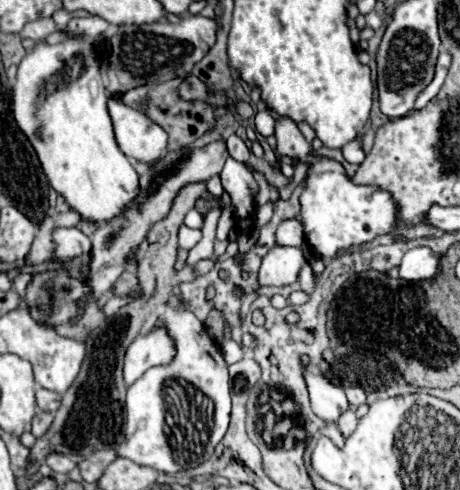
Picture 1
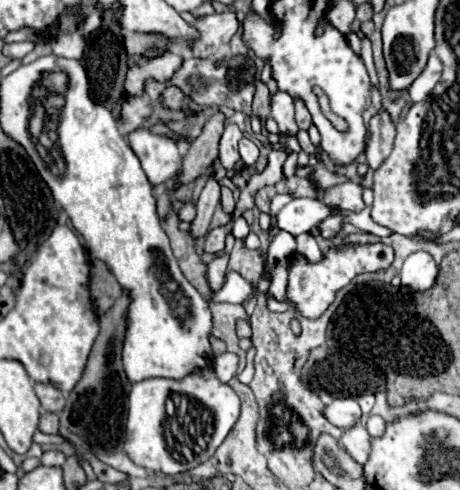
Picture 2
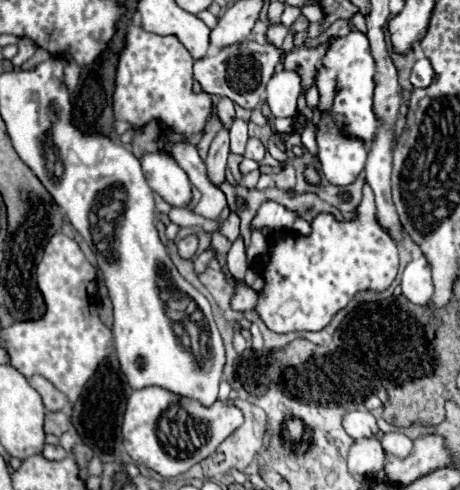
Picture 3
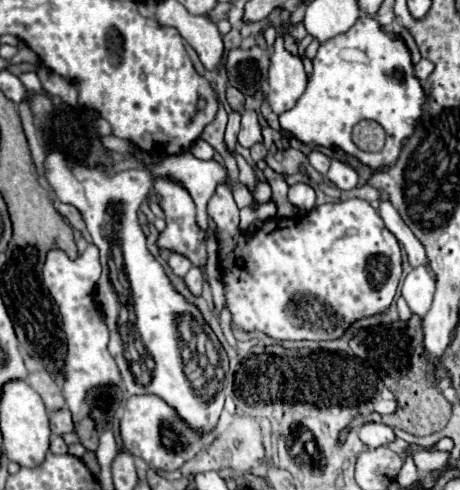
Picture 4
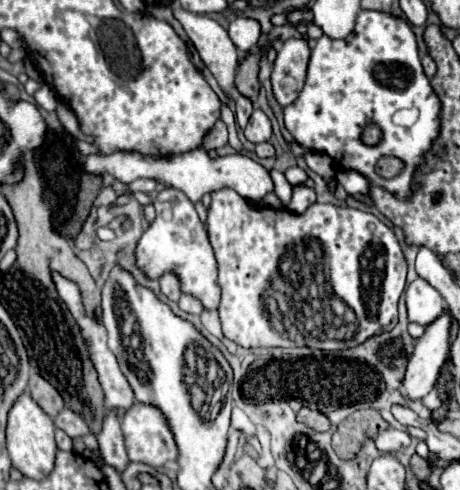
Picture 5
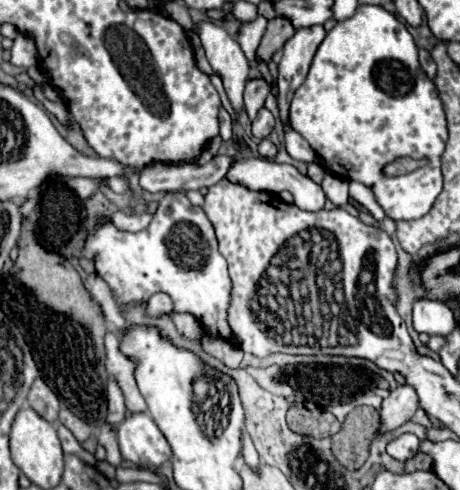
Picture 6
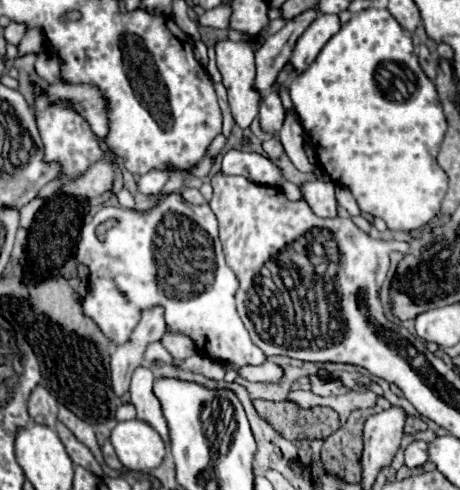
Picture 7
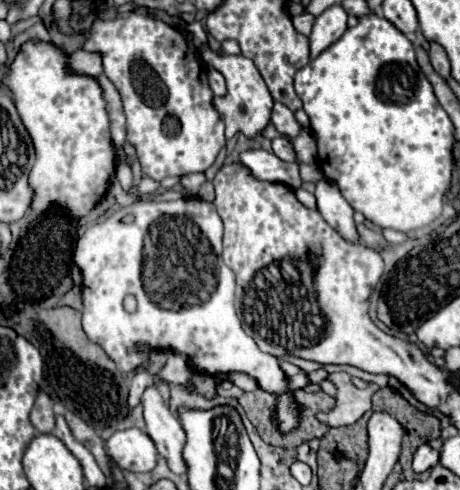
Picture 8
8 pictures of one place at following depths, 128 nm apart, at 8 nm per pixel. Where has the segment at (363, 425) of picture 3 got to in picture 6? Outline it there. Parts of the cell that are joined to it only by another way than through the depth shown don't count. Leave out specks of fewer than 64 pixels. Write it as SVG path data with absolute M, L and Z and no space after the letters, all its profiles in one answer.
M402 434L402 436L394 438L392 442L388 442L386 452L396 460L406 462L408 458L412 458L418 452L418 448L420 448L420 440L414 434Z

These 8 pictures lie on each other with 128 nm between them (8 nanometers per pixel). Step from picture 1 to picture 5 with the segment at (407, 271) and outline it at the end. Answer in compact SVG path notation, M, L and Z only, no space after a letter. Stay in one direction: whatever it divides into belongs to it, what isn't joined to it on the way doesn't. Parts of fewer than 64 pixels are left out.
M416 278L412 284L406 286L406 308L408 318L426 326L428 322L436 320L444 310L442 296L422 278Z

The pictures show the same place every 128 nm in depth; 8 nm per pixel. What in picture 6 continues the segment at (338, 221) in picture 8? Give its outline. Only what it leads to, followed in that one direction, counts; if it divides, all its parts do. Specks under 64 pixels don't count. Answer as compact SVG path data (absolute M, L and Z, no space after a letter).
M244 158L244 160L236 160L232 164L232 168L228 170L226 180L234 182L234 184L244 184L244 188L254 190L254 192L278 194L282 190L288 190L294 196L294 204L298 204L298 208L302 208L302 210L322 210L324 202L326 202L326 196L324 196L322 188L316 182L312 182L308 176L300 174L290 164L276 164L276 162L262 160L262 158Z

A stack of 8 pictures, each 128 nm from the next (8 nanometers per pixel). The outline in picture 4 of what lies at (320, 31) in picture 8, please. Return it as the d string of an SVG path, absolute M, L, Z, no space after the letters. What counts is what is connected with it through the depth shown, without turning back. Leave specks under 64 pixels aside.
M284 32L276 36L274 54L270 60L270 76L268 76L268 104L274 114L284 114L290 110L298 98L304 94L308 84L304 64L298 56L290 54L284 48Z

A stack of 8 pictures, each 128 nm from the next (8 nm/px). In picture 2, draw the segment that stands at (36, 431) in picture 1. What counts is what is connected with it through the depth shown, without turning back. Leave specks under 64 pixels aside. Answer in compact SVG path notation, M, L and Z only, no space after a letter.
M42 410L38 430L40 430L40 432L44 432L44 434L56 434L56 432L58 432L58 416L56 416L56 414L52 414L52 412Z

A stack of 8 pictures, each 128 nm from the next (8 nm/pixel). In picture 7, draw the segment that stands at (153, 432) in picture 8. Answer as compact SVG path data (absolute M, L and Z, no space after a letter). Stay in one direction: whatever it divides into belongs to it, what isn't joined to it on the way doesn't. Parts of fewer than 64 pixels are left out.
M138 366L130 382L130 402L134 404L138 418L148 422L164 440L168 440L168 424L164 420L158 398L152 394L152 382L154 374L150 372L150 368Z

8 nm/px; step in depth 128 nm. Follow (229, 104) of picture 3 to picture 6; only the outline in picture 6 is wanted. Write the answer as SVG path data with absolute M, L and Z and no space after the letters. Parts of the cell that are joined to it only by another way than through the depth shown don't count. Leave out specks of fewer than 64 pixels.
M280 16L274 18L274 20L270 20L268 22L268 28L264 32L264 38L262 38L262 42L260 42L258 50L256 50L256 58L262 60L262 62L268 62L274 56L274 52L282 50L282 46L286 44L286 40L294 32L296 30L292 28L292 24L288 20L280 18Z

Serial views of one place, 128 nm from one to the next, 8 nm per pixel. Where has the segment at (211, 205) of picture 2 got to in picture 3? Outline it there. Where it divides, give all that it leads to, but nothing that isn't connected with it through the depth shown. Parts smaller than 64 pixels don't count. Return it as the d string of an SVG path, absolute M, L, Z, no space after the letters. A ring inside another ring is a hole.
M220 130L216 138L210 144L210 152L206 158L206 170L208 170L208 180L212 184L220 186L224 182L224 172L226 172L226 158L230 154L228 148L228 130ZM188 234L178 242L178 250L180 250L182 258L192 258L196 254L196 248L198 248L198 236L196 234Z

